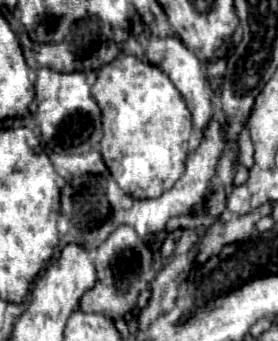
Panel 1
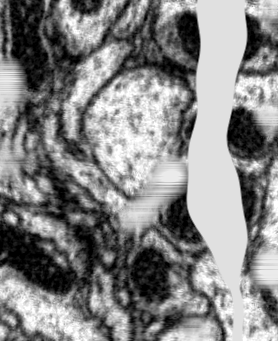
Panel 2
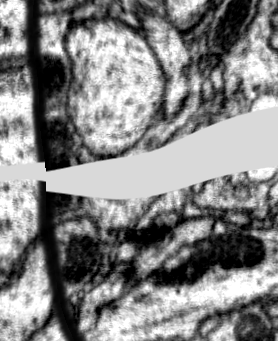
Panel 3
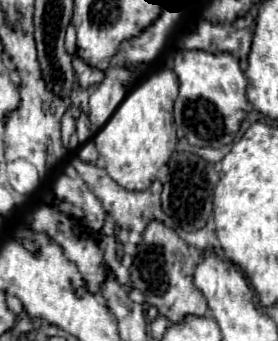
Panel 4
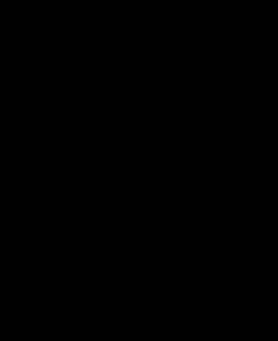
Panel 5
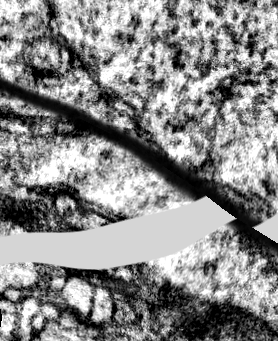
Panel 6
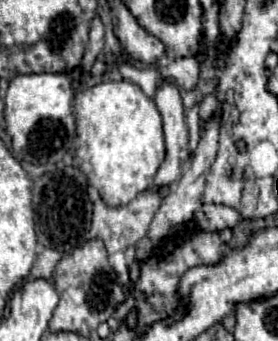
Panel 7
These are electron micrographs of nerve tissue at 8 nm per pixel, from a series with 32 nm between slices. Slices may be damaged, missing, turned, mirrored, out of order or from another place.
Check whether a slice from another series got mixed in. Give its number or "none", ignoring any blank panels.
6

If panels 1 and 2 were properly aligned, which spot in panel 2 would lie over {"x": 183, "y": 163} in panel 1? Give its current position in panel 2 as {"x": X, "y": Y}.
{"x": 97, "y": 160}

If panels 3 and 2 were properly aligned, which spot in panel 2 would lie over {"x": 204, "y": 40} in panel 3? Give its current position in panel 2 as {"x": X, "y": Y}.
{"x": 53, "y": 71}

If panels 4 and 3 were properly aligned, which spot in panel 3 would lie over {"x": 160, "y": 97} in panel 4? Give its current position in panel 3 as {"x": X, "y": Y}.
{"x": 87, "y": 56}

